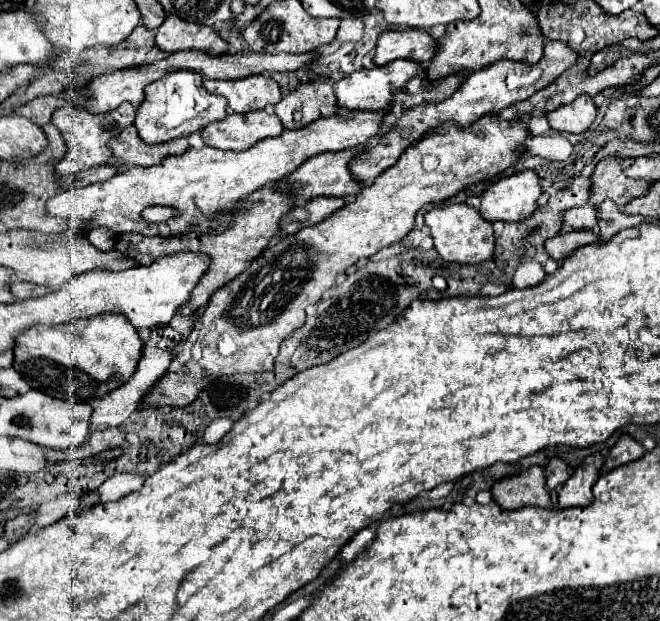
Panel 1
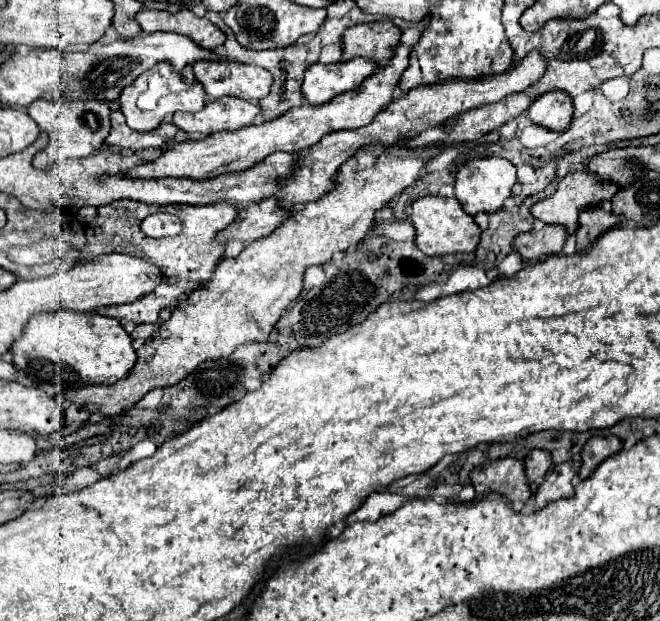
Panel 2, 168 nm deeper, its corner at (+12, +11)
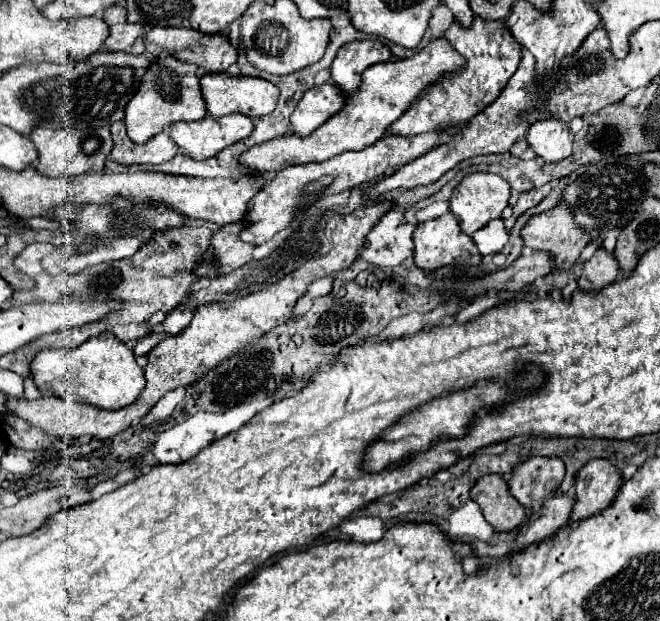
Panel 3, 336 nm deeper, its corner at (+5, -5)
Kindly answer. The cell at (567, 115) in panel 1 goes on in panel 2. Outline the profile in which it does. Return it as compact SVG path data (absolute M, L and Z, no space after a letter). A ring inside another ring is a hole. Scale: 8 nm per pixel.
M548 92L534 100L528 108L528 118L552 132L564 132L572 120L572 100L564 92Z

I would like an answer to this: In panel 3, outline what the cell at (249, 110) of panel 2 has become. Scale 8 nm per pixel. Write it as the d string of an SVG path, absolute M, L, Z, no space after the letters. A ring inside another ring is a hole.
M227 114L223 118L205 116L199 122L175 122L171 126L171 138L183 154L195 160L205 160L247 138L253 128L251 118L243 114Z

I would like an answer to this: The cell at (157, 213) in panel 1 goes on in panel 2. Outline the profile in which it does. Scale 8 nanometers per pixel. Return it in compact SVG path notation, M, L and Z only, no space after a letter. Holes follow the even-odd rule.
M116 200L114 204L106 204L98 208L98 216L84 226L86 234L86 248L82 250L82 260L92 260L100 254L108 252L120 252L120 254L130 254L130 256L140 256L142 260L148 260L150 264L156 264L160 268L160 284L156 286L156 292L150 292L144 296L144 300L136 300L136 304L120 304L112 308L100 308L94 310L96 314L106 314L110 318L124 322L134 322L134 324L154 324L158 320L158 314L162 308L172 308L184 294L188 296L196 288L200 288L204 282L210 280L210 276L216 270L216 264L224 252L224 244L216 240L216 234L230 226L236 220L238 208L226 202L212 204L212 206L156 206L156 204L142 204L134 200ZM154 212L168 212L176 214L182 220L182 232L174 238L148 238L140 230L140 222L154 214Z

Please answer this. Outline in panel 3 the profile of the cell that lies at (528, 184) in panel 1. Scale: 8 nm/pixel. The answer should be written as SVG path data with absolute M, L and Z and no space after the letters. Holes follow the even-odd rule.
M477 172L477 174L469 174L461 180L461 184L453 190L451 196L451 212L453 216L459 218L461 230L469 236L473 236L479 228L487 226L491 220L501 218L503 210L509 206L509 196L511 196L511 186L505 178L497 176L497 174L487 174L487 172Z

